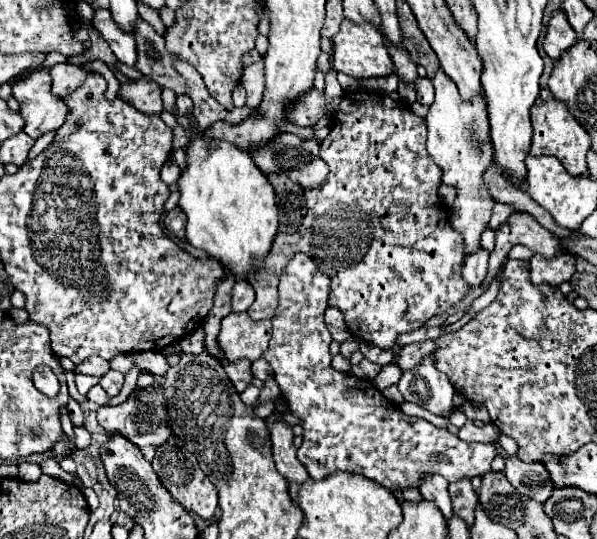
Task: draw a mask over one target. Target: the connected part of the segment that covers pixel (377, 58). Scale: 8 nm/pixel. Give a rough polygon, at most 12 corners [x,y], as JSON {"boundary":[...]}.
{"boundary":[[342,22],[332,66],[354,78],[394,70],[370,22]]}

